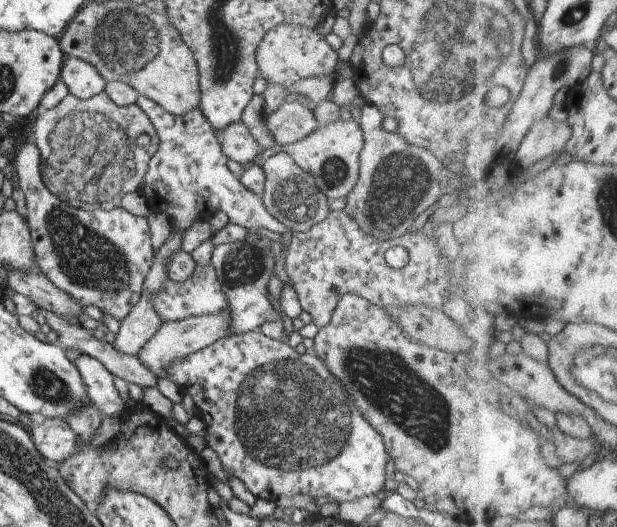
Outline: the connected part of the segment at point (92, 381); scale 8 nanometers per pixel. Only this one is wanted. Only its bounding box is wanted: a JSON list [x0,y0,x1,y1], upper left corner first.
[73,353,126,416]

